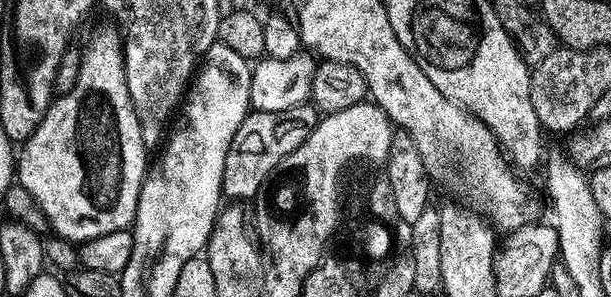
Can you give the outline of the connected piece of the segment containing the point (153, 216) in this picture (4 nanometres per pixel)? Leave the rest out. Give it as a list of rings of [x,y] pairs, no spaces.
[[[219,41],[214,42],[201,58],[200,66],[180,107],[182,124],[166,143],[166,152],[162,155],[162,171],[151,170],[146,176],[150,183],[146,180],[143,182],[146,195],[140,193],[134,214],[134,244],[127,263],[130,271],[180,271],[184,269],[184,261],[205,248],[224,199],[220,181],[224,171],[224,157],[228,157],[228,145],[232,143],[232,137],[236,137],[236,129],[240,129],[244,117],[252,110],[249,99],[251,70],[251,64],[244,57]]]

